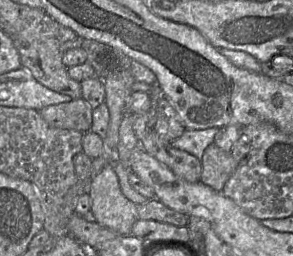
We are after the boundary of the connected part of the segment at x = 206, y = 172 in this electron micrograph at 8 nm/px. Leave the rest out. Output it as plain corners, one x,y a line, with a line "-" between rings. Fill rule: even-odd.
214,143
210,144
201,158
200,182
221,191
237,168
237,161
230,151
224,151

